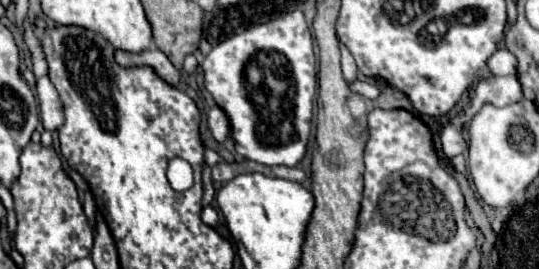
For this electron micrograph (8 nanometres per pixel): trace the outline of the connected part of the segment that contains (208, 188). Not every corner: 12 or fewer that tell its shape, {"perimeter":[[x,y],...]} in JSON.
{"perimeter":[[203,166],[203,206],[209,206],[215,196],[211,168]]}

